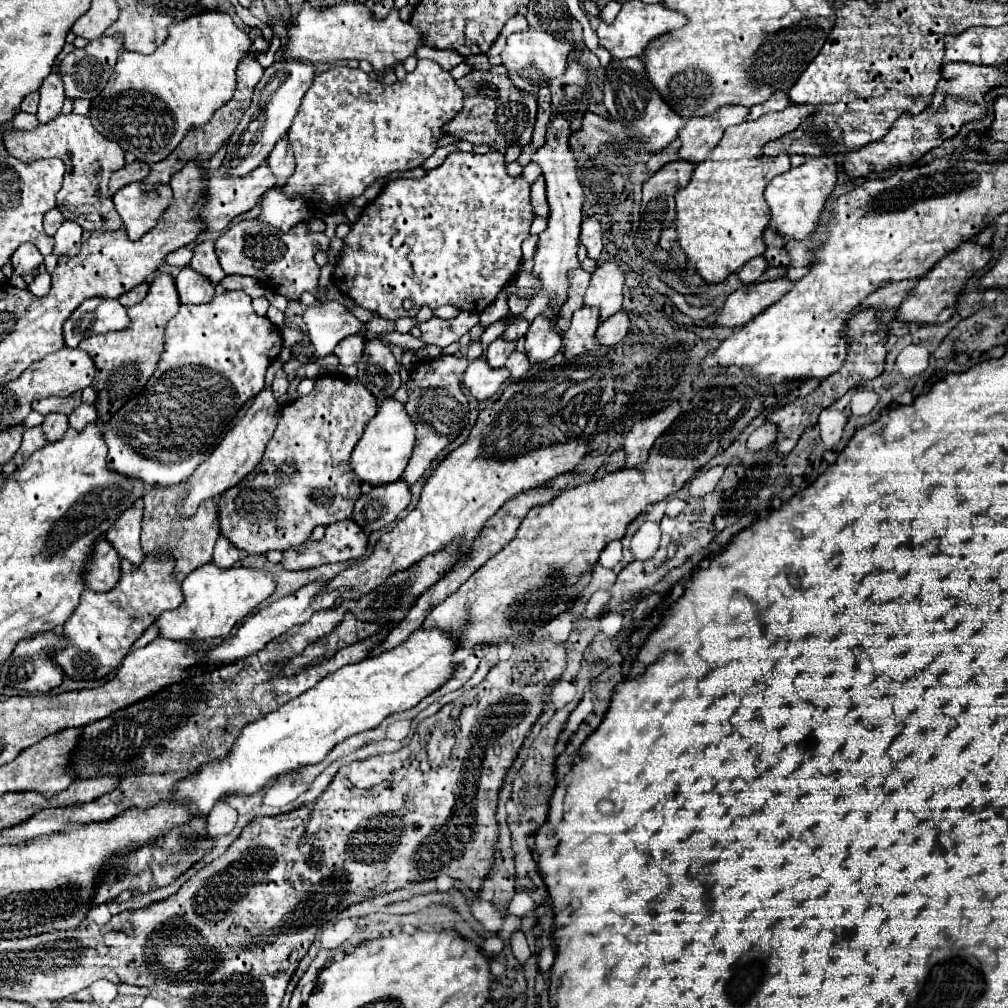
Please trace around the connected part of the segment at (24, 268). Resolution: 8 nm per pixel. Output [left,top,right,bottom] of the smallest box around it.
[11,243,43,277]

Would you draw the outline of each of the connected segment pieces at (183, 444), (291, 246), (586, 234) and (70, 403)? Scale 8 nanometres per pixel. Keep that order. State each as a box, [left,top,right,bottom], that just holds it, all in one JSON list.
[[103,291,281,487],[215,219,329,303],[581,217,603,259],[33,391,81,415]]

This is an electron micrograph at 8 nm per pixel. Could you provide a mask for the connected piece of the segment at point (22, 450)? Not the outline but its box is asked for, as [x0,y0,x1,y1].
[13,427,47,467]

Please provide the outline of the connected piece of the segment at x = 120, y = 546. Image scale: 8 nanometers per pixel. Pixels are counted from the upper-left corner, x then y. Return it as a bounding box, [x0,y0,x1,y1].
[105,505,145,565]

